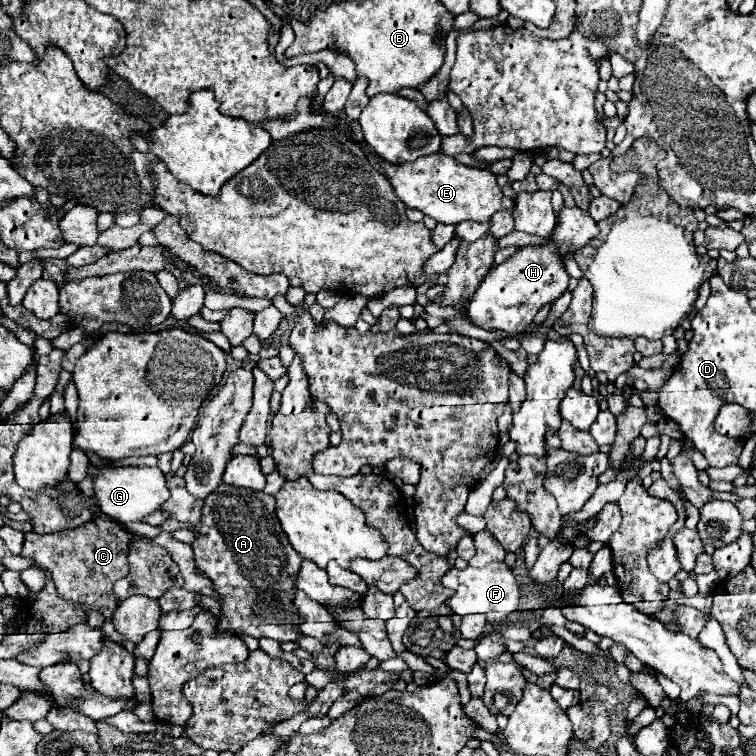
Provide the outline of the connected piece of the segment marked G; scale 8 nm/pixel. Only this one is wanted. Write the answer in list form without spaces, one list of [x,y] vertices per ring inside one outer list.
[[[120,465],[120,467],[100,467],[92,473],[94,497],[104,515],[114,519],[116,523],[142,521],[146,515],[160,509],[160,505],[168,499],[166,477],[158,467],[148,465]]]

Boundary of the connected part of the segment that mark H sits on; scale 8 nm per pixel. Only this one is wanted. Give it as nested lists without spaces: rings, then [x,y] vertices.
[[[554,241],[546,245],[526,245],[520,247],[504,263],[490,269],[490,273],[480,283],[474,293],[466,315],[470,321],[482,329],[500,329],[510,335],[522,333],[534,319],[540,307],[556,301],[568,289],[570,275],[564,269],[564,255]]]

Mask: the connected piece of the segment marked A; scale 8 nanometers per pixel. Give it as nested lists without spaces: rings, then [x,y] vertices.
[[[220,483],[218,489],[204,499],[200,529],[198,537],[192,543],[192,551],[198,571],[210,577],[214,581],[214,589],[222,595],[222,617],[218,619],[218,629],[236,635],[246,633],[256,639],[270,637],[276,641],[294,641],[296,637],[300,637],[298,623],[302,623],[302,619],[292,605],[292,593],[296,587],[294,581],[302,557],[292,549],[286,533],[280,527],[272,495]]]

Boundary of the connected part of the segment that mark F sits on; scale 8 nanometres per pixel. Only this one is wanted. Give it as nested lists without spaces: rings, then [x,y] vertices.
[[[490,563],[482,569],[466,567],[466,569],[456,569],[452,567],[444,577],[442,577],[444,587],[454,587],[454,593],[448,597],[448,607],[456,615],[468,615],[468,613],[482,613],[490,623],[504,623],[506,617],[518,609],[518,599],[520,599],[520,587],[508,569],[506,563]]]

